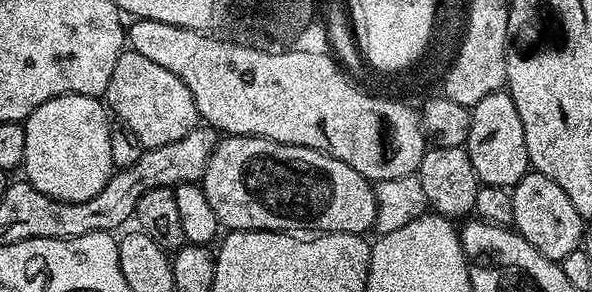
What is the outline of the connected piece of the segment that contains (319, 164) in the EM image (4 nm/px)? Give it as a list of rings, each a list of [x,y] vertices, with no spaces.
[[[229,136],[217,139],[216,149],[204,168],[202,187],[210,210],[225,229],[234,232],[290,232],[323,234],[349,232],[355,236],[372,232],[376,223],[376,189],[354,166],[338,162],[313,148],[279,144],[264,136]]]

